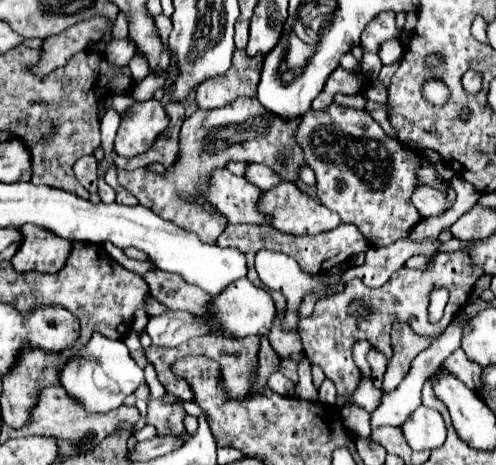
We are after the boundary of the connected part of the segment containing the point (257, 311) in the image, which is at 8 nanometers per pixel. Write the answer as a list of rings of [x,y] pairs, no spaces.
[[[247,277],[235,281],[219,297],[215,297],[213,313],[217,315],[217,321],[221,323],[221,327],[225,329],[225,337],[231,337],[231,339],[249,337],[249,335],[267,337],[271,333],[271,327],[273,327],[273,321],[277,315],[269,293],[263,291],[261,287],[255,287]]]

